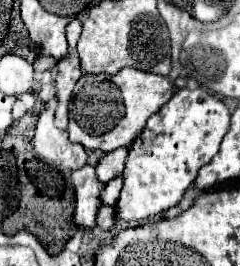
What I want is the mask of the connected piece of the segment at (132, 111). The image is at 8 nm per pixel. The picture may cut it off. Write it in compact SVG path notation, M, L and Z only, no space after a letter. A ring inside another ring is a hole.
M124 68L120 70L116 76L110 78L100 78L100 76L88 76L84 74L72 94L72 108L70 108L70 124L68 124L68 134L70 140L84 146L86 150L100 150L104 154L120 148L120 146L130 146L134 142L134 138L138 138L146 126L146 120L162 108L162 104L166 104L172 94L176 92L174 82L170 82L164 76L156 76L156 74L148 74L148 72L140 72L136 68Z

